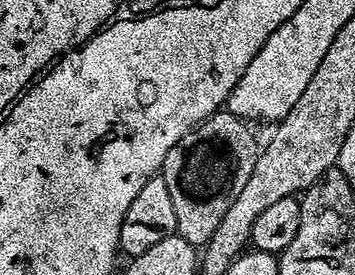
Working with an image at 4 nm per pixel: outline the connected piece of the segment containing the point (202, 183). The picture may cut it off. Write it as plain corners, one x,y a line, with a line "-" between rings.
221,108
166,152
162,176
174,204
176,233
194,247
203,248
214,236
214,228
222,224
222,216
238,200
238,192
242,192
246,180
250,180
250,172
254,172
258,142
256,146
256,138
248,126
251,125
245,119

